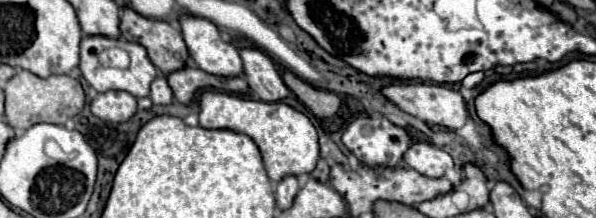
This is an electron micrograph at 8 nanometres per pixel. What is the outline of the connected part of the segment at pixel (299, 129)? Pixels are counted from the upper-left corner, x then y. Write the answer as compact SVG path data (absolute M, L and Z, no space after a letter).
M204 92L200 98L200 126L208 130L226 128L250 136L262 152L262 160L272 182L280 182L286 176L312 174L320 158L316 128L302 112L284 102L266 104L244 100L226 92Z

